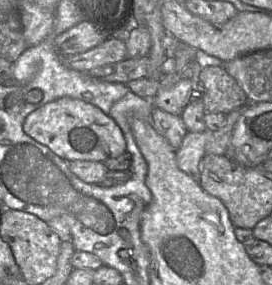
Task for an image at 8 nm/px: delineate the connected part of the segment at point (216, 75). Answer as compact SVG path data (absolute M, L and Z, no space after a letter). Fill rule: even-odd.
M206 66L198 78L203 85L205 112L228 114L249 102L241 86L223 66Z

